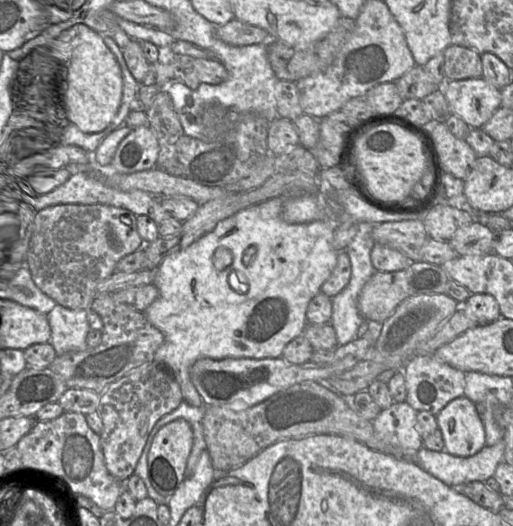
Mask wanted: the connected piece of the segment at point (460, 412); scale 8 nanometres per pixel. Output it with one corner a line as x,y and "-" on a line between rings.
462,396
450,401
437,415
445,452
459,457
478,453
486,443
484,424
476,405

